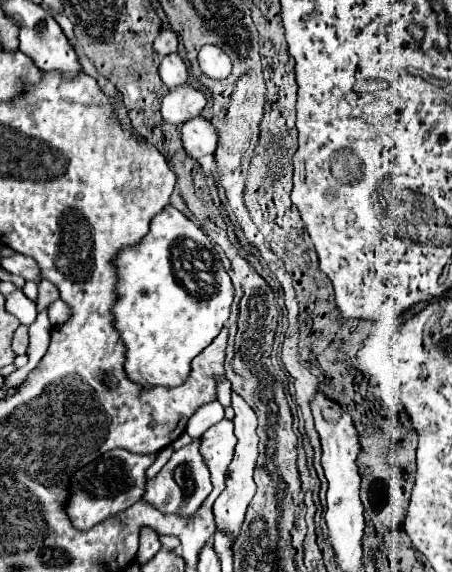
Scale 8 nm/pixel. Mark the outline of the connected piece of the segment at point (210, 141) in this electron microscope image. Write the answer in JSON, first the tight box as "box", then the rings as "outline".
{"box":[181,117,217,159],"outline":[[[203,117],[185,121],[181,127],[181,139],[183,139],[185,151],[193,159],[215,153],[215,147],[217,147],[217,131],[215,131],[213,123]]]}

